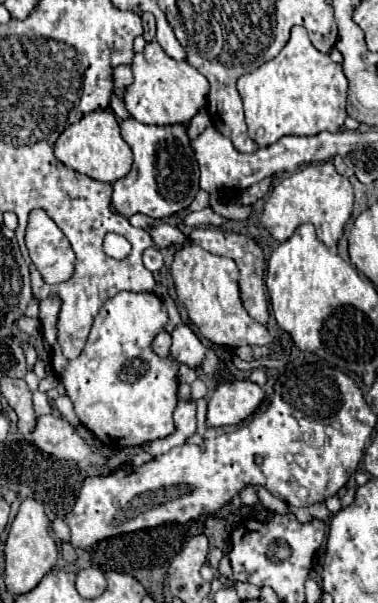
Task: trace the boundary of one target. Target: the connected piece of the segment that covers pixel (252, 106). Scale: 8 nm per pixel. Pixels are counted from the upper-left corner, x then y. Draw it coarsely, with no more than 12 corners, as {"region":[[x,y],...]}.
{"region":[[293,27],[283,51],[243,75],[249,137],[335,133],[343,67]]}

